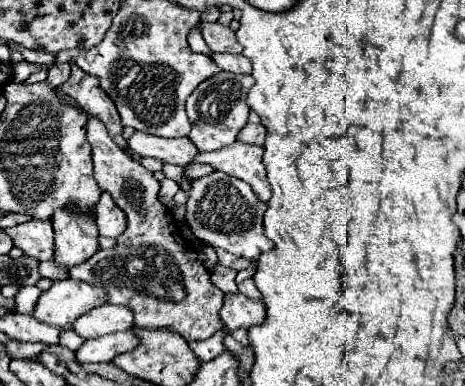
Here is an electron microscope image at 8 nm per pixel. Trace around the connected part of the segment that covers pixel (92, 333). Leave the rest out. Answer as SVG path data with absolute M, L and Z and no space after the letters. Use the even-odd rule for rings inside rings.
M104 304L82 314L74 322L74 332L82 338L98 338L112 332L128 330L132 324L134 324L132 310L128 310L126 306Z

